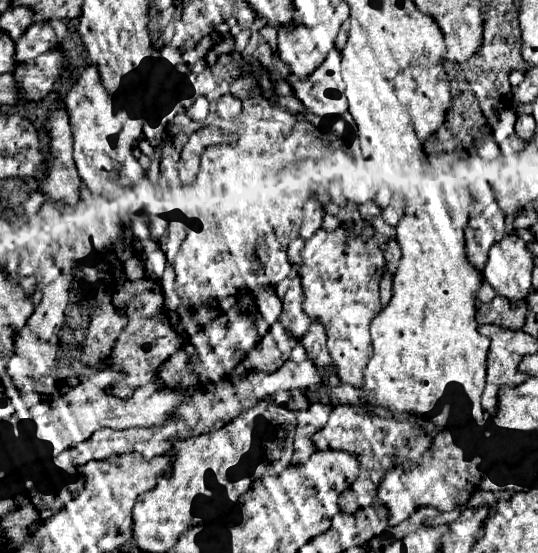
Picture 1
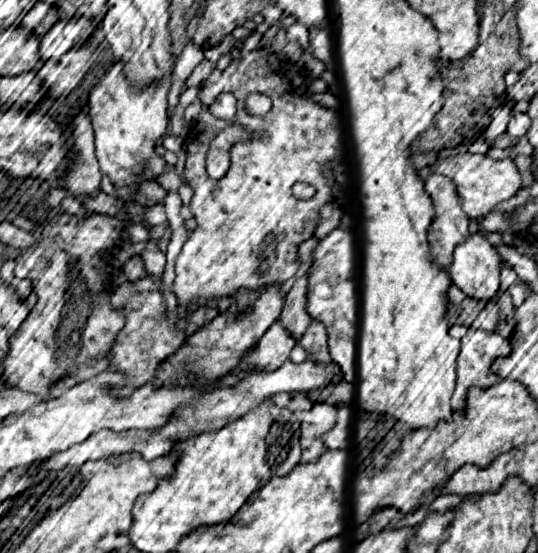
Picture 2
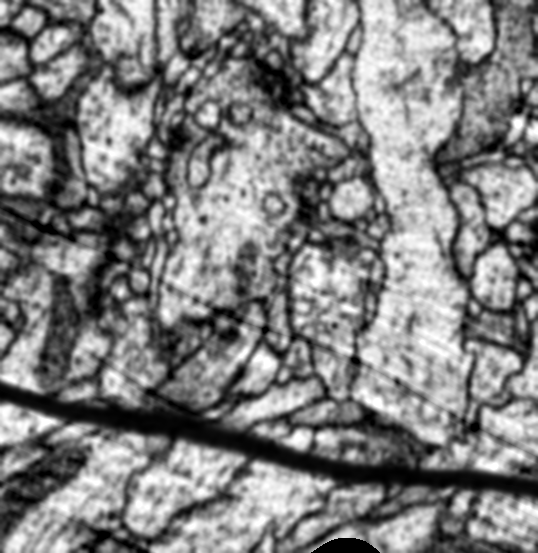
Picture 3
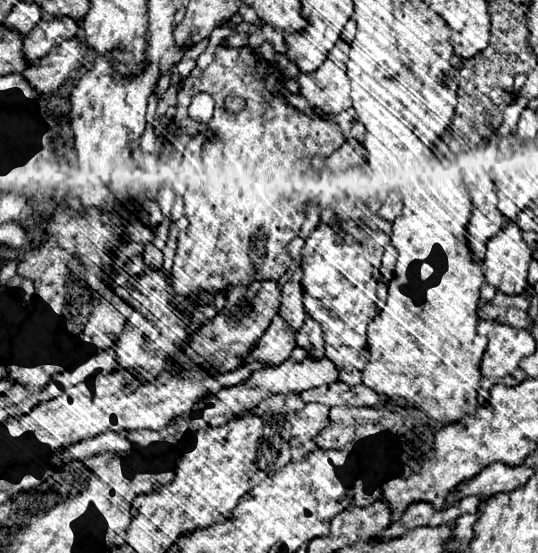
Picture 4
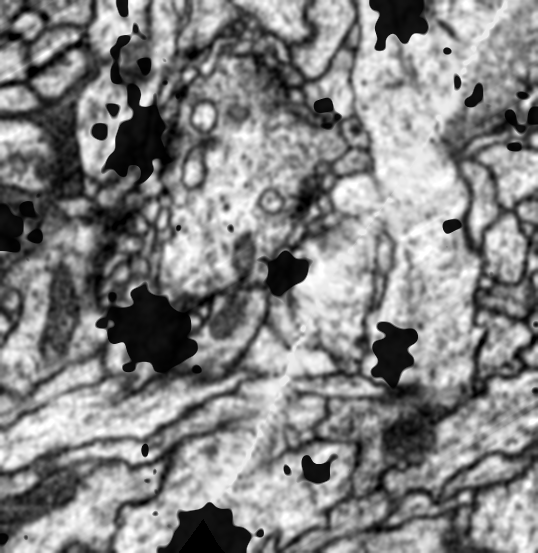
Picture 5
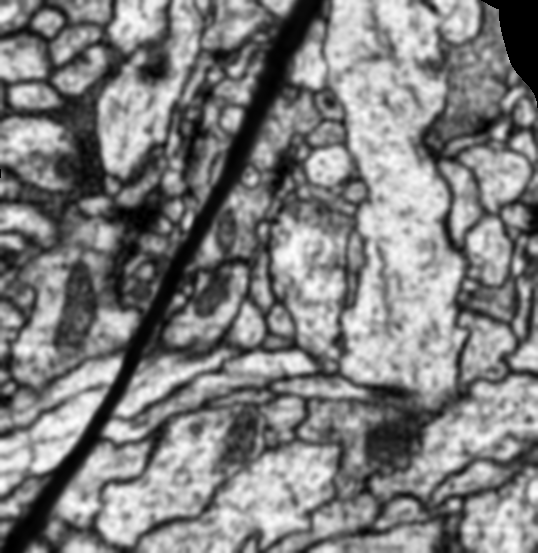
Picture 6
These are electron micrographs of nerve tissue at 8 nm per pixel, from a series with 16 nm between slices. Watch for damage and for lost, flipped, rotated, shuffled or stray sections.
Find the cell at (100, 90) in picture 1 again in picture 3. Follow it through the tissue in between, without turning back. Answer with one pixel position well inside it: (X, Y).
(115, 126)

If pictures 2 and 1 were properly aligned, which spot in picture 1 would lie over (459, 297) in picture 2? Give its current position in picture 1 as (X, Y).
(491, 294)

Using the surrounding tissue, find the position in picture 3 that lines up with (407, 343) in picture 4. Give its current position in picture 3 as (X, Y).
(395, 356)

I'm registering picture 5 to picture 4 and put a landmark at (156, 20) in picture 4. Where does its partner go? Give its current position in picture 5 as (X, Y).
(159, 28)

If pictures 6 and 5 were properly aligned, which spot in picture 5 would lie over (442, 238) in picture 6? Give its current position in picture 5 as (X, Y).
(462, 237)

